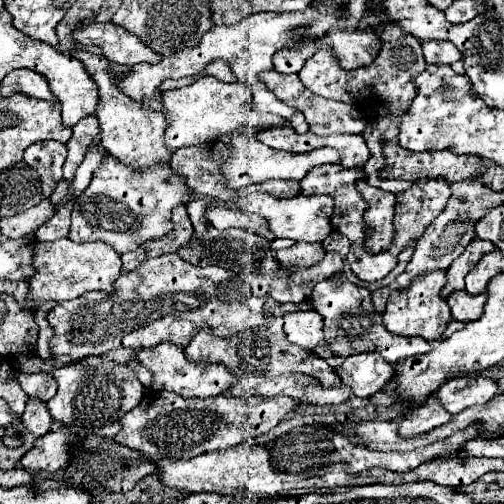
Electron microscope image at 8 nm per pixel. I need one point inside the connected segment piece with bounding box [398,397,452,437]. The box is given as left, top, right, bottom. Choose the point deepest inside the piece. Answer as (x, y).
(430, 415)

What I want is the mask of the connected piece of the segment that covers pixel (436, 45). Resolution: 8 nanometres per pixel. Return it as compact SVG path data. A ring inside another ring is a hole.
M422 41L426 63L434 65L452 65L462 59L462 53L450 41Z

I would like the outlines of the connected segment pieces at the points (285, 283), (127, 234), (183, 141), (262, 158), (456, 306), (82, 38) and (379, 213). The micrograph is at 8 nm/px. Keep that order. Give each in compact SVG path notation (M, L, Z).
M334 251L326 253L326 257L314 267L296 271L294 275L272 273L270 277L246 275L246 273L238 275L234 271L226 271L226 269L214 267L214 265L212 267L196 267L196 265L180 259L176 253L146 259L142 265L138 265L138 271L124 273L116 281L114 293L90 291L78 299L58 303L48 313L46 319L48 319L50 327L54 329L54 337L50 339L52 361L54 361L54 367L66 367L66 365L82 361L84 357L90 357L90 355L104 355L116 347L128 347L128 349L144 349L146 347L148 349L148 347L156 347L162 341L170 341L170 343L186 349L186 345L190 345L190 339L194 339L194 335L198 335L202 327L212 329L212 333L216 337L228 339L240 331L264 325L264 321L266 321L264 305L268 299L272 299L280 305L302 303L310 297L316 283L330 279L330 277L334 277L338 281L338 277L342 273L344 273L342 257Z
M108 155L104 163L94 171L86 191L74 201L68 237L78 243L104 241L114 247L114 251L124 255L138 249L144 241L170 233L170 211L188 199L190 191L186 187L186 181L168 165L154 165L146 171L132 171Z
M202 75L198 81L194 81L188 87L172 89L162 93L162 105L168 113L168 129L166 129L166 145L176 151L180 147L190 147L204 143L208 139L224 137L226 133L232 133L244 125L254 127L272 127L272 125L288 125L278 115L264 113L254 115L252 109L246 105L246 85L238 83L222 83L210 75Z
M232 133L228 145L230 145L230 149L234 153L232 153L230 161L226 161L222 165L222 175L224 175L226 185L230 189L244 189L248 185L264 183L264 181L270 181L270 179L296 179L296 181L300 181L302 177L306 177L306 173L312 167L318 167L318 165L324 165L324 163L340 163L338 151L330 149L330 147L320 147L320 149L314 149L310 153L294 155L294 153L270 149L270 147L266 147L260 141L244 137L242 133Z
M454 291L454 293L446 299L446 303L448 303L450 309L452 309L454 321L464 321L464 323L468 323L468 321L476 321L476 319L482 315L484 303L486 303L486 293L482 293L482 295L478 295L478 297L472 297L472 295L468 295L466 291Z
M116 23L102 25L86 25L82 29L74 29L74 41L80 45L96 45L102 49L102 55L110 63L132 67L136 63L158 63L160 57L152 49L148 49L134 33L122 29Z
M366 181L358 183L358 191L364 195L368 201L368 209L364 213L364 221L368 225L368 239L366 247L372 253L384 251L392 245L392 235L394 235L394 201L396 197L392 193L386 193L382 189L370 187Z

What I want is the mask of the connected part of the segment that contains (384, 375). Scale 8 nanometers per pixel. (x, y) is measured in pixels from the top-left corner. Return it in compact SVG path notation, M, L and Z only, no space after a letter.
M366 352L346 357L334 373L340 375L342 383L350 387L356 397L372 397L392 379L394 369L379 354Z

